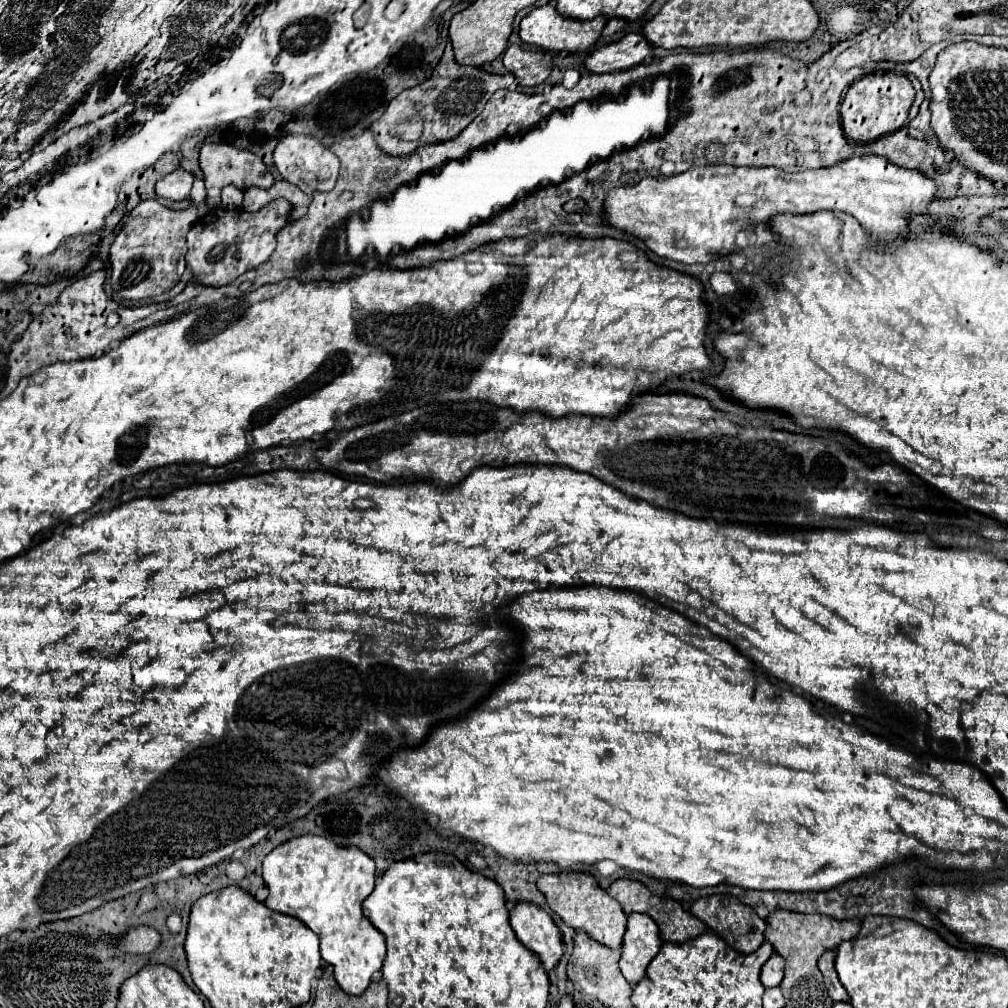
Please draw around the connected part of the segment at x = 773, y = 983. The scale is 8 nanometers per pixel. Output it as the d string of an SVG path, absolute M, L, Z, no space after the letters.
M773 953L765 961L765 965L761 967L761 983L763 983L763 987L779 987L781 985L781 981L783 981L783 965L785 963L777 953Z

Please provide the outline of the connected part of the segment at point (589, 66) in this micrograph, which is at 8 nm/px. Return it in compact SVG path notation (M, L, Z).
M629 33L617 43L609 43L591 51L583 59L583 67L591 73L609 73L623 71L627 67L639 65L643 59L653 55L653 47L639 33Z

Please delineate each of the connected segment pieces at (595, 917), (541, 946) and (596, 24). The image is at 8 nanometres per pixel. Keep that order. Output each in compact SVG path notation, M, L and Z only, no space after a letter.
M553 873L541 875L537 881L537 889L547 897L549 907L573 929L581 929L591 935L601 945L611 949L619 949L623 943L627 915L619 907L619 903L607 895L605 889L599 887L593 875L589 873Z
M519 901L509 917L517 939L539 955L545 971L551 971L563 955L561 933L553 917L529 901Z
M547 3L543 7L533 9L529 15L523 17L519 37L527 45L537 45L543 51L585 51L589 49L601 35L601 29L605 27L607 17L599 15L597 19L591 21L579 21L579 19L565 19L561 13L557 13L553 3Z

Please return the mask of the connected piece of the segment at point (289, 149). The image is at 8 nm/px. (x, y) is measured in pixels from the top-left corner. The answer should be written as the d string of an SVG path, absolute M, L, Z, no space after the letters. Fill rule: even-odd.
M287 135L279 141L273 153L275 165L281 177L293 185L297 185L303 193L311 195L315 191L331 191L335 187L339 175L339 157L325 145L321 145L311 135Z

